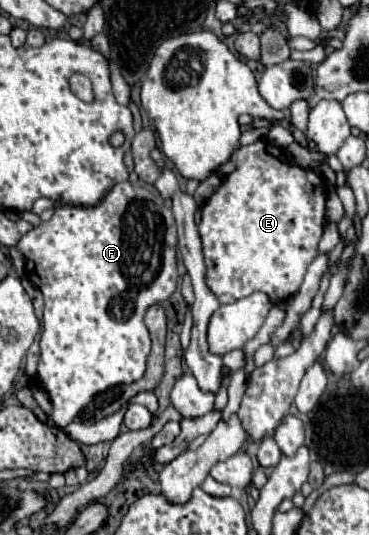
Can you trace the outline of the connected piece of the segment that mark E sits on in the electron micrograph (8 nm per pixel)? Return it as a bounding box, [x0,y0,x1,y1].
[199,141,327,303]

